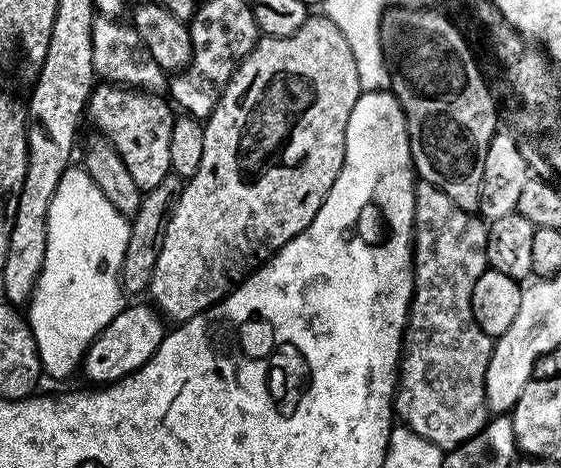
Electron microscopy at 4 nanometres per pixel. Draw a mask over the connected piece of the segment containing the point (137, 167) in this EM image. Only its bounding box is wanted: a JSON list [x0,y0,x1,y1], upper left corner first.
[87,83,175,191]

